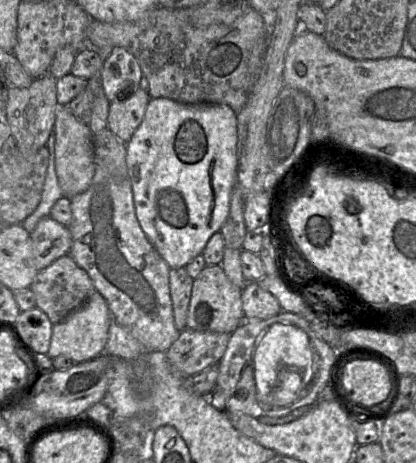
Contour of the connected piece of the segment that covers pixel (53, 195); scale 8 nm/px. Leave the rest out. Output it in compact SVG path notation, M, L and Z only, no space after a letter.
M53 130L49 135L49 138L46 143L46 148L49 151L49 163L46 173L46 179L44 182L44 187L42 191L42 196L40 203L37 208L31 213L21 224L31 233L39 220L50 215L50 210L55 202L64 196L63 191L61 190L55 170L55 135Z

